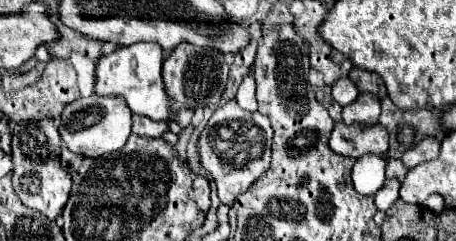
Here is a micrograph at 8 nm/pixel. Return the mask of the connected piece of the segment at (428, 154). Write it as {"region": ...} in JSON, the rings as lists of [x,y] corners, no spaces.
{"region":[[[424,137],[422,141],[418,141],[416,145],[412,145],[404,151],[402,161],[406,167],[416,167],[422,161],[436,159],[438,153],[440,153],[440,141],[436,137]]]}

